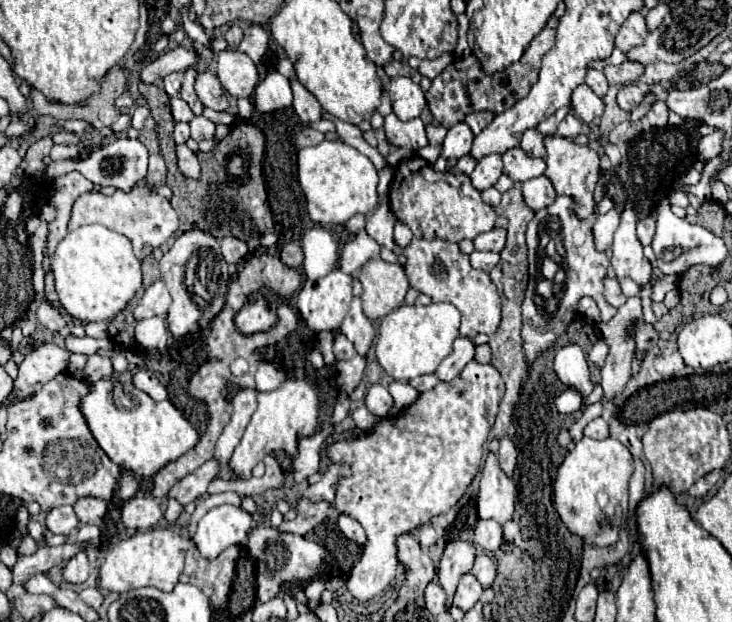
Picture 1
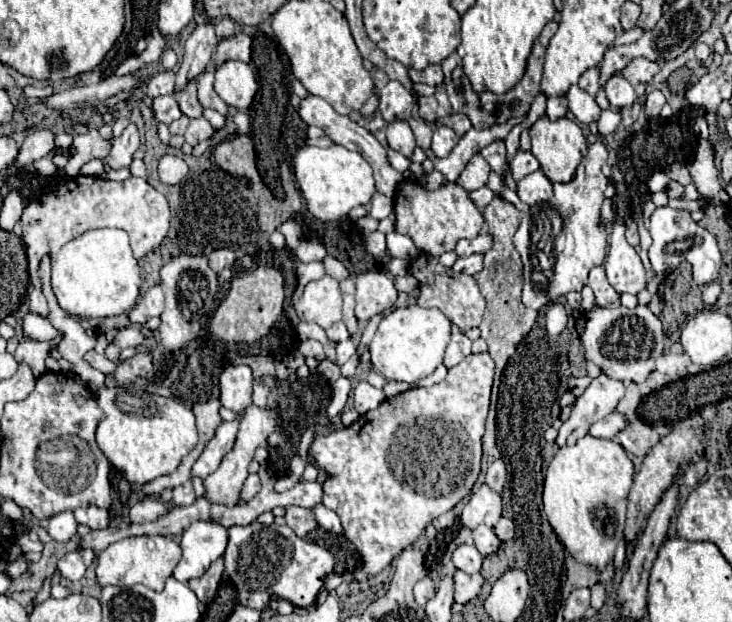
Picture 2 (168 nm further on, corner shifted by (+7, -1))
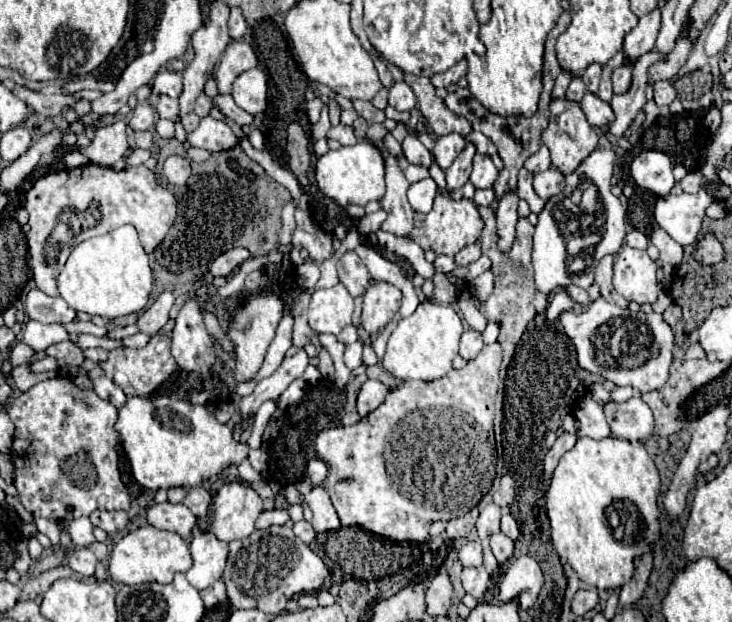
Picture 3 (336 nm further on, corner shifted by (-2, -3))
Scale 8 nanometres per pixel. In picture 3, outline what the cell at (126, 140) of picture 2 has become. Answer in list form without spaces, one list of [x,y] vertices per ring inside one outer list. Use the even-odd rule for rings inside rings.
[[[140,103],[132,109],[132,117],[130,117],[130,127],[134,131],[146,131],[146,129],[152,129],[154,127],[154,109],[150,103]]]

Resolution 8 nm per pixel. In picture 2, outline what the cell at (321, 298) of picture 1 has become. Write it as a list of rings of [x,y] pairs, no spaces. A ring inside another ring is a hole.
[[[325,275],[305,285],[305,293],[301,299],[301,311],[305,321],[329,329],[341,319],[341,305],[343,295],[339,283],[331,275]]]

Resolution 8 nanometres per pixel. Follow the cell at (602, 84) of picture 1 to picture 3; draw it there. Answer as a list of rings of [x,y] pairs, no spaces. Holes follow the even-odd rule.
[[[592,63],[592,65],[588,65],[588,67],[586,67],[586,71],[584,71],[582,79],[584,79],[586,89],[588,89],[590,93],[598,93],[600,73],[602,73],[602,65],[598,65],[598,63]]]

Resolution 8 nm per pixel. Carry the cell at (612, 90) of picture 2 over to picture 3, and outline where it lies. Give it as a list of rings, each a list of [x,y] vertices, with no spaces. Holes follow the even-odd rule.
[[[620,65],[618,69],[612,71],[612,83],[614,83],[614,93],[626,93],[632,81],[632,67],[630,65]]]

